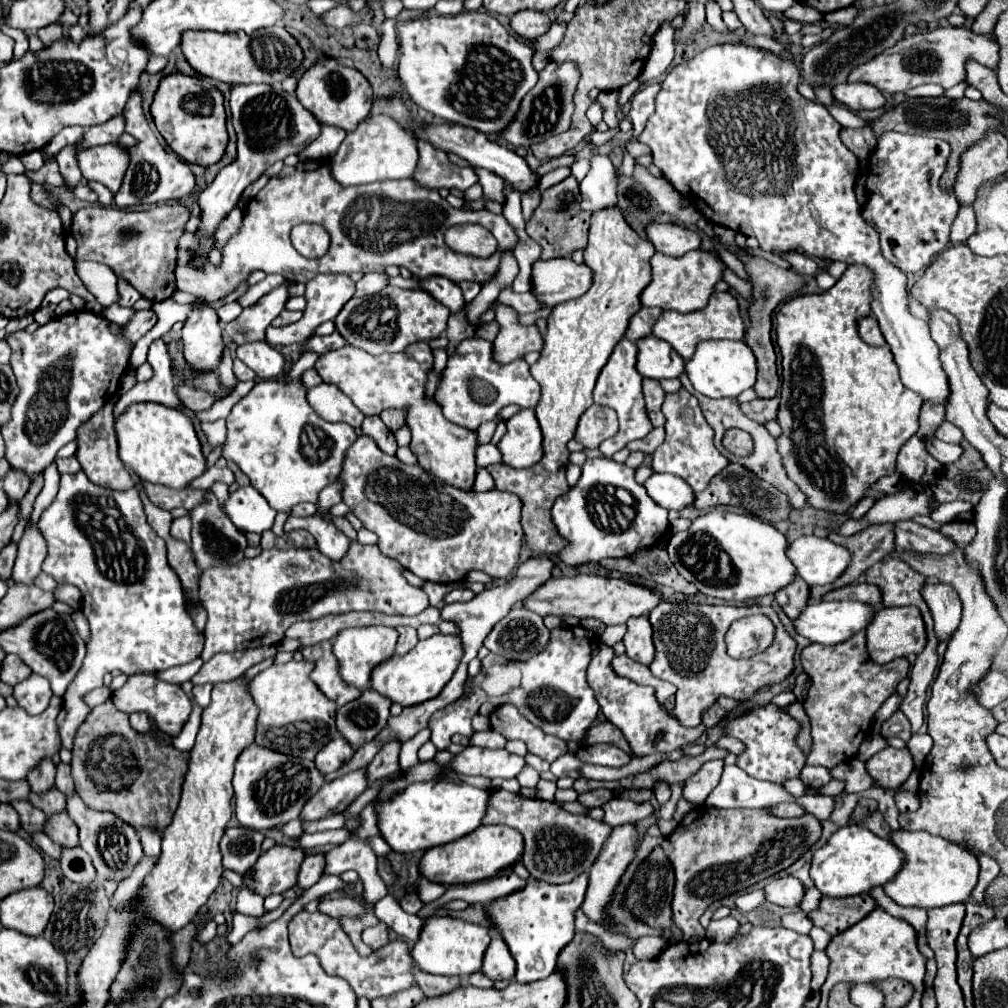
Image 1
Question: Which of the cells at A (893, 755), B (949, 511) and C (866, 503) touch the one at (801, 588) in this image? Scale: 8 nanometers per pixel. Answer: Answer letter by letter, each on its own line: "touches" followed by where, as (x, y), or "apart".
A: apart
B: apart
C: apart

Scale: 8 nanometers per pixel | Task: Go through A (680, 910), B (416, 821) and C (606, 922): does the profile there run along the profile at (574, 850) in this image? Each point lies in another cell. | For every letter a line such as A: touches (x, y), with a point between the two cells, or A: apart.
A: apart
B: touches (485, 808)
C: touches (599, 851)

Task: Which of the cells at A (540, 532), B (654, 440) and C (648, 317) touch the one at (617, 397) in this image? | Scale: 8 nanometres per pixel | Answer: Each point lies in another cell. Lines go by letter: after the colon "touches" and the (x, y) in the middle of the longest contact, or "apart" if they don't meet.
A: touches (603, 367)
B: touches (640, 437)
C: touches (629, 339)

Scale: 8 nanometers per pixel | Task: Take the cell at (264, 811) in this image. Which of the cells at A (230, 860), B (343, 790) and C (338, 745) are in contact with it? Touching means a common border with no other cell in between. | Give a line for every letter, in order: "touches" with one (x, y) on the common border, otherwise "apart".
A: touches (251, 829)
B: touches (310, 799)
C: touches (317, 768)

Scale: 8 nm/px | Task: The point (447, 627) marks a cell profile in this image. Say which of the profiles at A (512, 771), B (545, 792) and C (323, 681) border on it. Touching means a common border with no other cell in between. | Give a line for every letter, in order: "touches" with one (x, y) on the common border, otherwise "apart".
A: apart
B: apart
C: touches (318, 643)

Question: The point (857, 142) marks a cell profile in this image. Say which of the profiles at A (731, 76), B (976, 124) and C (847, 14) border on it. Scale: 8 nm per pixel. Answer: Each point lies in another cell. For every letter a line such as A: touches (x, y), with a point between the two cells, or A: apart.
A: touches (848, 148)
B: touches (873, 131)
C: apart

